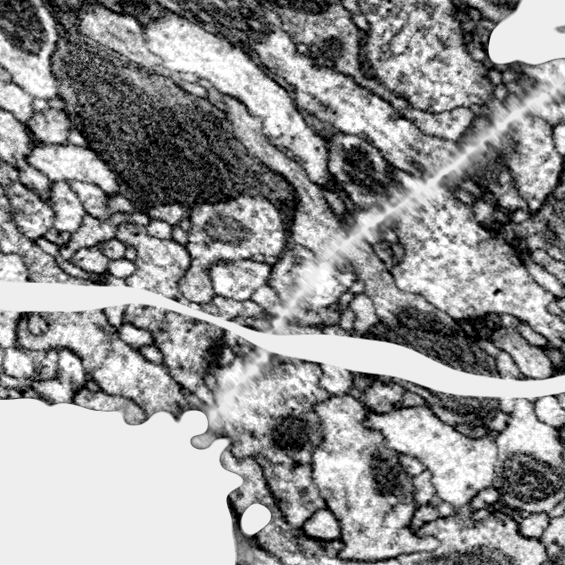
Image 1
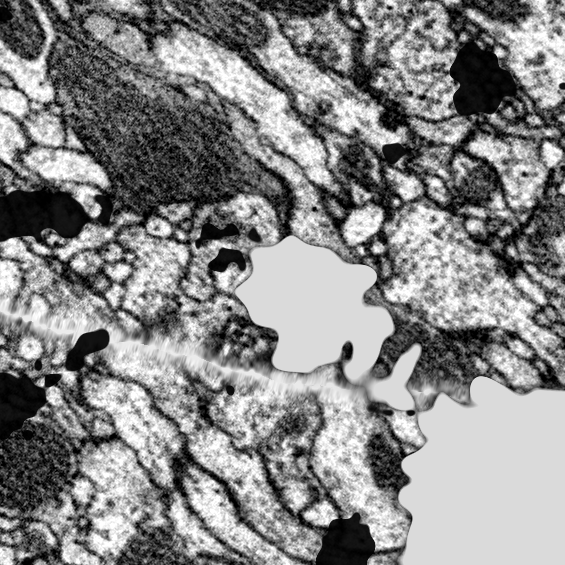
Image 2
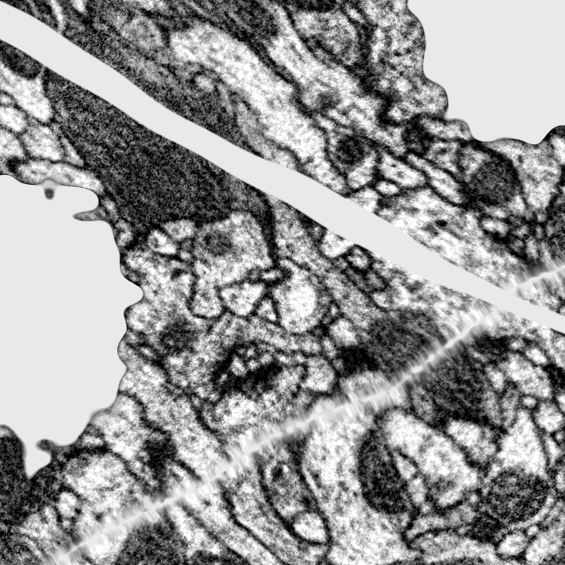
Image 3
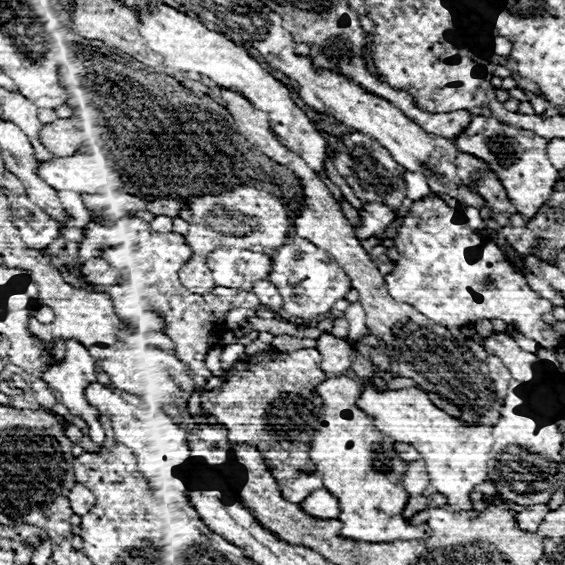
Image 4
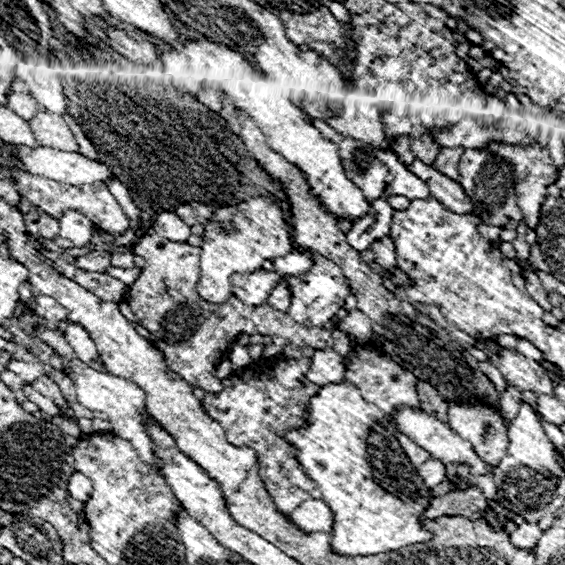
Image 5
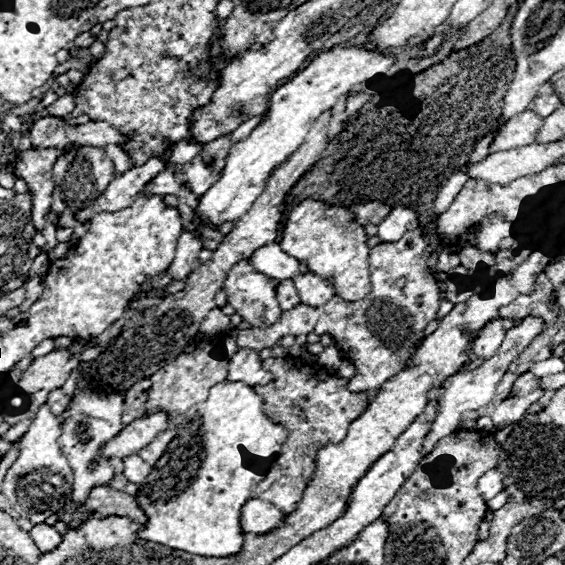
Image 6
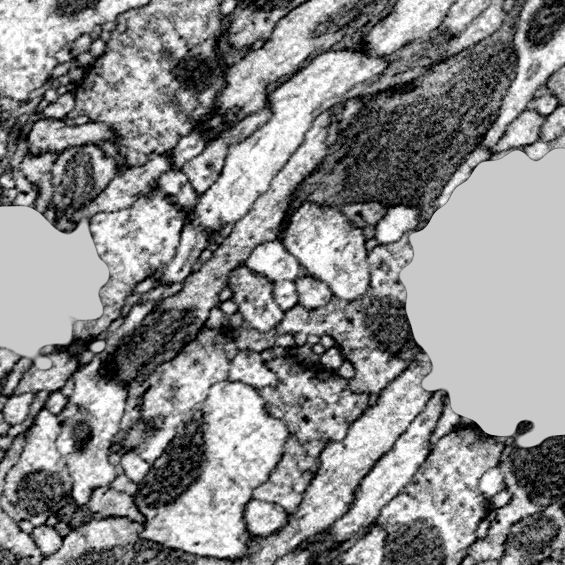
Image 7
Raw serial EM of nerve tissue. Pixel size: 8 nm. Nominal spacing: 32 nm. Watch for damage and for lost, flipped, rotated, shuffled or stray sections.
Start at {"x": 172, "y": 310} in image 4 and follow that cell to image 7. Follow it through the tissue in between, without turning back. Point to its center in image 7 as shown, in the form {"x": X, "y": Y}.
{"x": 379, "y": 334}

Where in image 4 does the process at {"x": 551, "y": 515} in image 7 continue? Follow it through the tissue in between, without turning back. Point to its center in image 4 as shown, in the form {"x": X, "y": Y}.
{"x": 23, "y": 554}

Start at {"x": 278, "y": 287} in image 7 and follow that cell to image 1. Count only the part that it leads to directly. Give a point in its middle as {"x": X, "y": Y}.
{"x": 267, "y": 299}

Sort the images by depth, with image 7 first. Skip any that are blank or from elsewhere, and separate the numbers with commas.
7, 6, 5, 3, 2, 1, 4

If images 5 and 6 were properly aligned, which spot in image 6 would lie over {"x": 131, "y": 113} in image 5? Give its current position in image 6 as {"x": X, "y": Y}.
{"x": 438, "y": 112}

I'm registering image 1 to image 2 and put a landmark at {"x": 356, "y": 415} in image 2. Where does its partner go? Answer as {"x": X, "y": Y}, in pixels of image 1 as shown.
{"x": 353, "y": 427}

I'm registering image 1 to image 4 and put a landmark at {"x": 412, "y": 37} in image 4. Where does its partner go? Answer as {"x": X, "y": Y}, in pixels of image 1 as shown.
{"x": 411, "y": 35}

